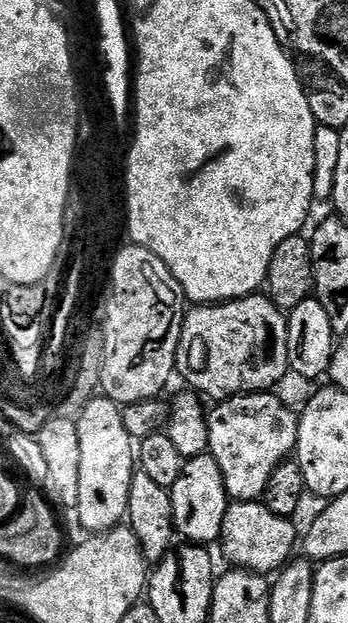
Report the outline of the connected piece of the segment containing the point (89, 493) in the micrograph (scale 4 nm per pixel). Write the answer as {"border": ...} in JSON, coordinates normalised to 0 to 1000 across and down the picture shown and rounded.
{"border":[[[261,640],[221,668],[230,709],[227,839],[250,856],[316,852],[356,838],[371,811],[371,785],[394,754],[394,724],[362,693],[345,648],[322,640]]]}

